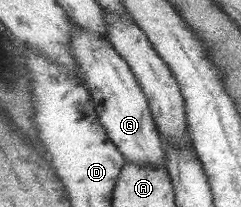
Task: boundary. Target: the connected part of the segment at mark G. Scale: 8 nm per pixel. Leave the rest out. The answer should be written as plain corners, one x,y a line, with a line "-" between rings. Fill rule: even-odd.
75,22
73,26
73,53
81,66
84,84
92,94
97,113
109,137
113,139
118,150
125,154
128,163
137,163
138,166
166,166
167,169
169,160
166,144
153,117
149,98
142,90
129,62
122,58
110,40
81,28

